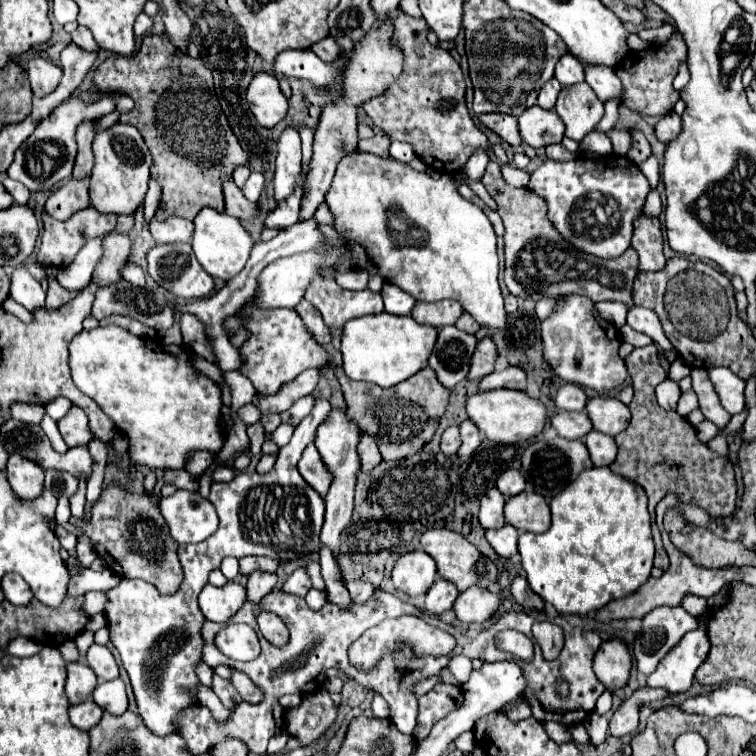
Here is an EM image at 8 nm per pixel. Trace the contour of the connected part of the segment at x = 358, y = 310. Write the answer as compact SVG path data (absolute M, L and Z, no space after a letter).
M316 276L314 282L308 286L304 298L318 308L330 328L342 328L342 324L352 318L380 314L384 310L380 294L374 294L368 288L360 292L344 290L334 282L332 276Z

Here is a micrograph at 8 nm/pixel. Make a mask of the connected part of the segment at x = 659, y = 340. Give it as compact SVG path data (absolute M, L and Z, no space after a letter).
M632 306L632 308L628 310L626 323L632 329L650 336L653 342L657 344L663 352L673 349L654 311L640 308L640 306Z

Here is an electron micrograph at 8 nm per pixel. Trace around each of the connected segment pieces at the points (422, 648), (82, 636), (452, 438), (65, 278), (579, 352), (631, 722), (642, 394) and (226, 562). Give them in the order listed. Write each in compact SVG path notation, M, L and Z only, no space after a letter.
M402 616L402 618L396 618L396 620L386 620L374 628L370 628L368 632L364 632L350 648L350 660L356 668L360 670L368 670L372 668L386 650L390 650L394 644L398 642L406 642L410 644L418 656L432 655L441 656L448 655L456 646L456 640L452 634L428 624L424 618L416 618L416 616Z
M84 630L84 632L80 632L80 634L76 636L76 640L74 640L74 642L76 642L76 648L78 648L78 652L80 652L80 658L78 658L78 660L80 660L80 662L84 662L84 658L82 658L82 656L84 656L84 654L86 654L86 650L90 648L90 644L94 642L94 634L90 634L88 630Z
M450 426L450 428L444 430L444 434L442 434L442 442L440 442L440 448L442 448L442 452L448 454L448 456L452 456L452 454L458 452L458 448L460 448L458 426Z
M92 238L90 242L84 244L84 248L78 252L76 260L58 272L58 282L66 290L82 290L90 284L92 272L102 258L102 238Z
M570 294L556 302L556 310L542 322L542 344L544 360L564 382L586 386L608 396L626 380L626 370L620 368L618 356L618 330L598 314L594 302L586 296Z
M640 688L640 690L636 690L614 712L614 716L610 720L610 734L622 738L622 736L628 736L628 734L636 732L640 706L646 704L646 702L652 702L652 700L662 700L664 696L668 696L668 692L664 692L664 690L652 690L652 688Z
M654 344L634 348L626 358L626 368L632 378L634 398L630 402L632 420L624 432L614 440L618 444L618 456L610 464L610 470L640 484L648 496L648 510L654 526L654 508L668 494L680 494L682 502L694 502L712 516L730 516L736 510L736 480L728 458L720 458L696 436L692 424L678 412L670 412L658 406L654 388L666 378L658 360L658 348Z
M232 556L224 558L224 560L222 560L220 570L222 570L222 572L226 572L226 578L228 578L228 580L234 580L234 578L238 576L238 560L236 560L236 558L232 558Z

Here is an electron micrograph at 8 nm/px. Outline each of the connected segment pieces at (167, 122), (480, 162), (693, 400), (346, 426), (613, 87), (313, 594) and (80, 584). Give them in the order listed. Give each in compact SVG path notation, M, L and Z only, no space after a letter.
M150 34L144 38L142 48L134 56L112 56L106 62L102 62L94 72L92 80L100 90L124 92L136 102L134 110L120 116L120 122L136 126L152 152L154 164L150 172L152 178L156 178L164 190L156 218L164 220L168 216L182 216L194 220L194 216L206 206L214 208L216 212L224 212L224 196L220 182L232 174L236 164L248 164L248 156L244 156L244 150L240 148L226 116L220 112L218 98L214 94L212 72L204 66L204 62L194 60L190 56L180 56L180 52L176 52L176 48L168 44L168 38L164 34Z
M474 152L472 156L470 156L470 160L466 162L466 166L464 166L464 172L468 174L468 178L472 178L472 180L478 180L480 178L480 174L484 174L484 170L486 170L486 164L490 162L490 158L486 156L486 152Z
M694 390L684 392L684 394L680 396L680 402L678 402L678 412L680 412L682 416L688 416L688 412L692 412L692 410L696 410L696 408L698 408L698 396L696 396L696 392L694 392Z
M332 410L328 414L326 422L316 432L316 448L320 450L322 460L326 462L328 470L334 476L332 488L328 490L328 496L326 496L326 514L324 514L324 526L322 526L322 532L320 532L320 542L322 542L322 546L326 546L332 552L332 556L334 556L336 562L340 562L340 534L350 524L352 506L354 506L356 474L360 472L356 446L358 446L360 438L362 436L356 430L356 424L350 424L348 416L342 410Z
M584 68L584 70L586 70L586 82L592 86L592 90L602 102L610 98L622 102L624 88L612 68Z
M312 588L312 590L306 594L306 604L308 604L312 610L320 610L320 608L326 604L326 594Z
M78 562L78 566L80 566L78 568L80 572L70 576L68 596L80 596L80 594L90 592L90 590L108 590L120 582L120 578L114 572L108 572L108 568L104 572L94 572L80 562Z

